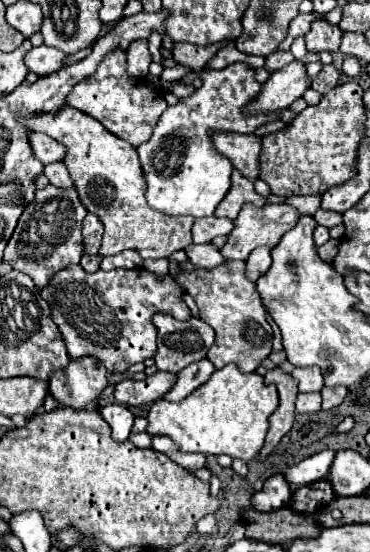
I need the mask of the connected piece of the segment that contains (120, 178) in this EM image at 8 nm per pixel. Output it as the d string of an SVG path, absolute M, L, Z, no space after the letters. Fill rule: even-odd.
M63 106L55 116L39 114L19 122L27 124L35 132L43 132L55 140L61 140L67 146L67 156L63 162L75 182L79 198L87 212L95 214L105 226L103 246L99 250L101 256L111 256L133 248L141 258L157 260L169 258L173 252L191 244L191 216L167 216L147 204L147 182L143 180L135 146L111 136L111 132L107 132L95 118L83 116L83 112L75 112L75 108L67 106Z

